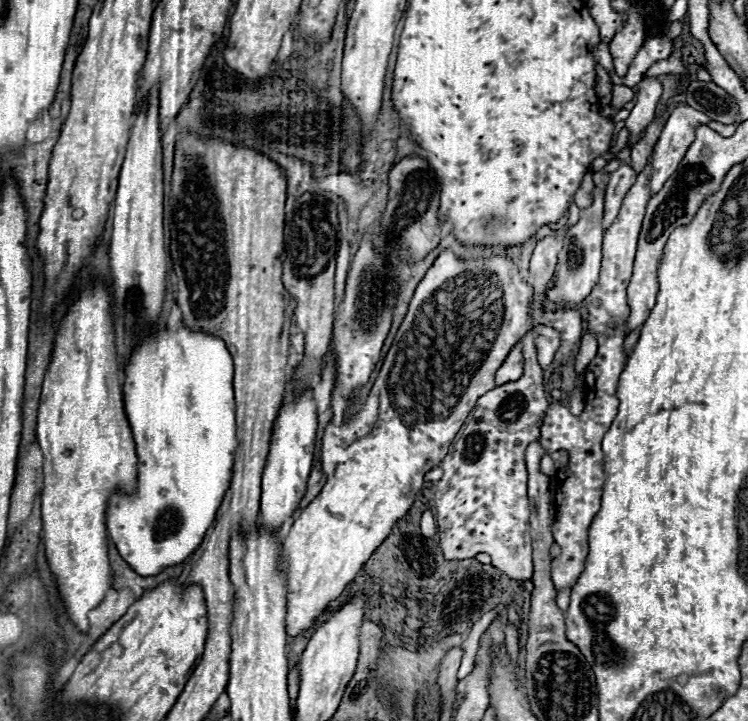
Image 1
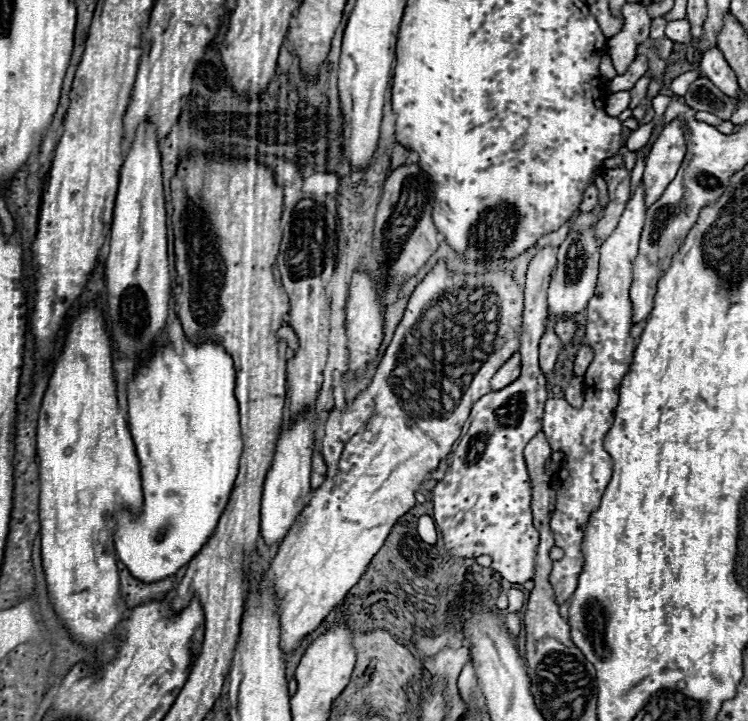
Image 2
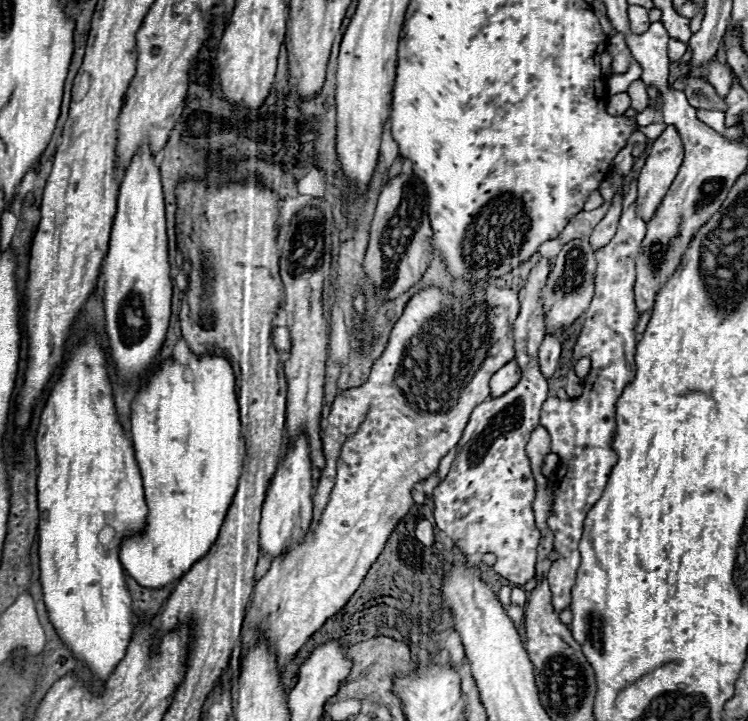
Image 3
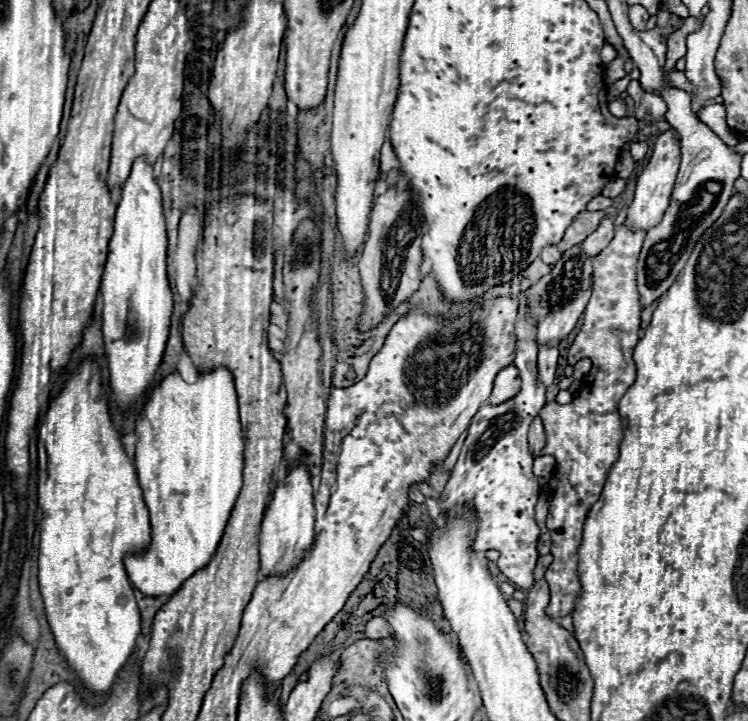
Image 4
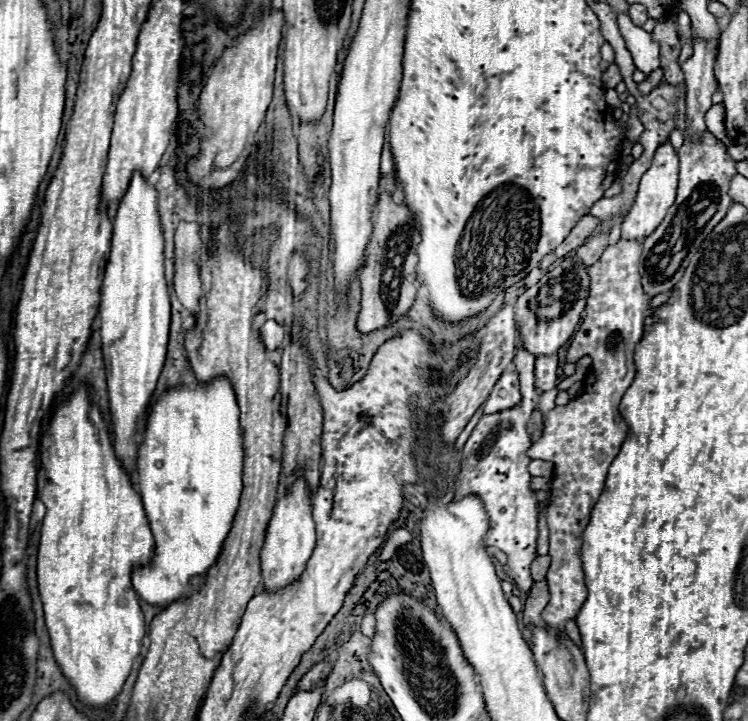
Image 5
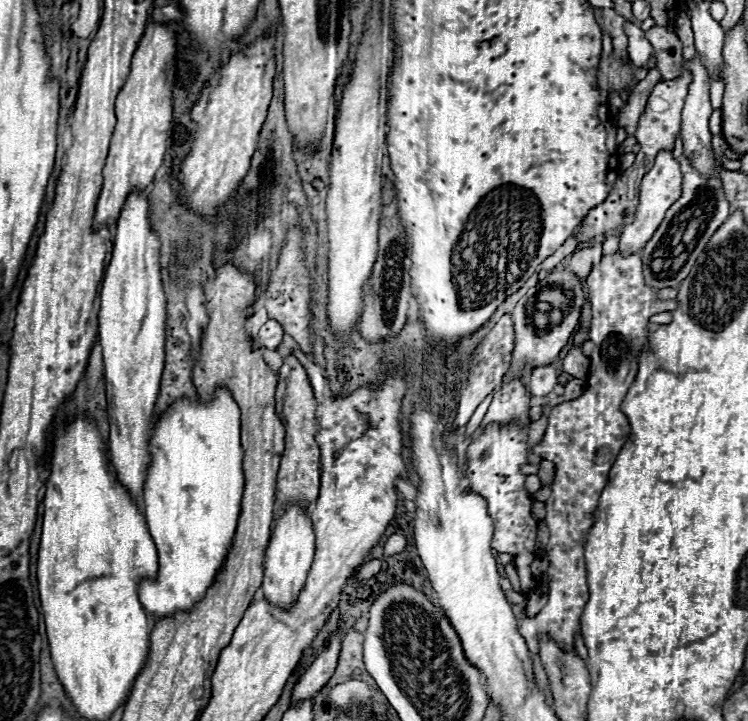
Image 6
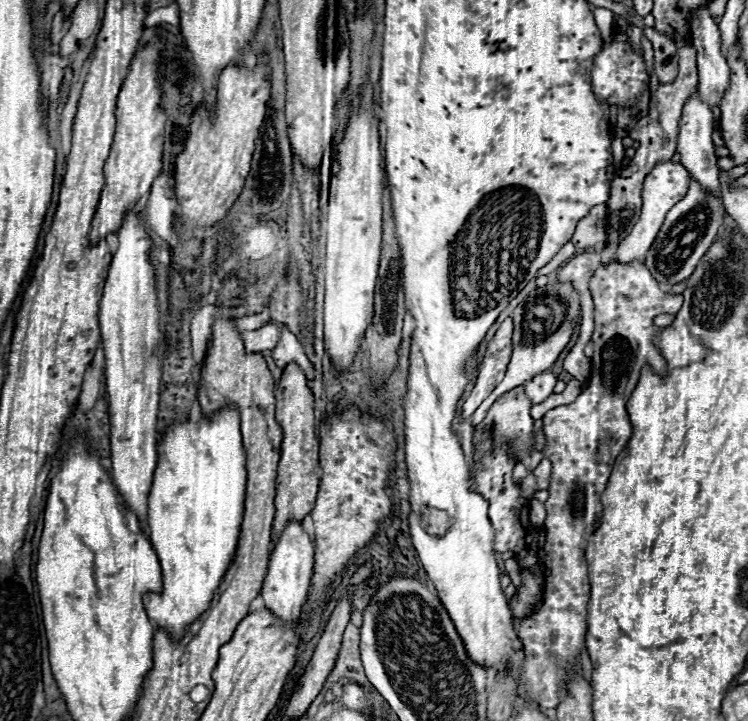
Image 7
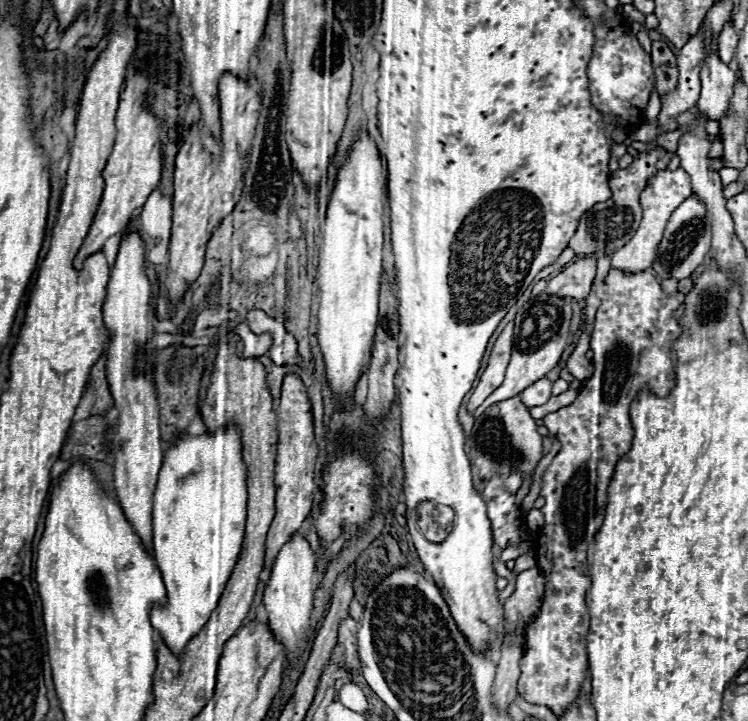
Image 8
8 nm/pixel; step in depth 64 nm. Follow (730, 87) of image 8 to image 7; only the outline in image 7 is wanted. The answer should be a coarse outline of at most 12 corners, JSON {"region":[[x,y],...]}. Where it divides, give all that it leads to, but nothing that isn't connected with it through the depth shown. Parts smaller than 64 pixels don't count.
{"region":[[692,18],[702,100],[720,104],[730,84],[718,24]]}

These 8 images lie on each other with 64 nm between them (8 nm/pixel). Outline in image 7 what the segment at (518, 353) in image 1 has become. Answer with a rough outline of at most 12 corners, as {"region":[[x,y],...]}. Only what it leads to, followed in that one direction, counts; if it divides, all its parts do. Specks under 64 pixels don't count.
{"region":[[524,386],[502,394],[474,428],[474,450],[508,442],[522,458],[534,446]]}

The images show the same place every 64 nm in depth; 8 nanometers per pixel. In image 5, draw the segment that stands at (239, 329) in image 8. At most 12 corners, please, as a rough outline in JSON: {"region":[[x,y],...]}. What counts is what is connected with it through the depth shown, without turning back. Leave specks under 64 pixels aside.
{"region":[[274,320],[262,328],[262,340],[268,350],[276,350],[284,342],[284,328]]}

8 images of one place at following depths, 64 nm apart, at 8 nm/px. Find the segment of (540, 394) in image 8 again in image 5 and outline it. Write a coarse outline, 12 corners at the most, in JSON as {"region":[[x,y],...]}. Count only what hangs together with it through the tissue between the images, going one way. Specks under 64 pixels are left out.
{"region":[[558,356],[536,358],[536,386],[556,388]]}

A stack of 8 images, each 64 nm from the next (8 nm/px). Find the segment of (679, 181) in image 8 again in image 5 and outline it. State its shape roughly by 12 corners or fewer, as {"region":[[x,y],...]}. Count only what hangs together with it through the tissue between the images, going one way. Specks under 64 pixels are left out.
{"region":[[666,140],[640,180],[622,238],[646,238],[674,204],[678,156]]}

